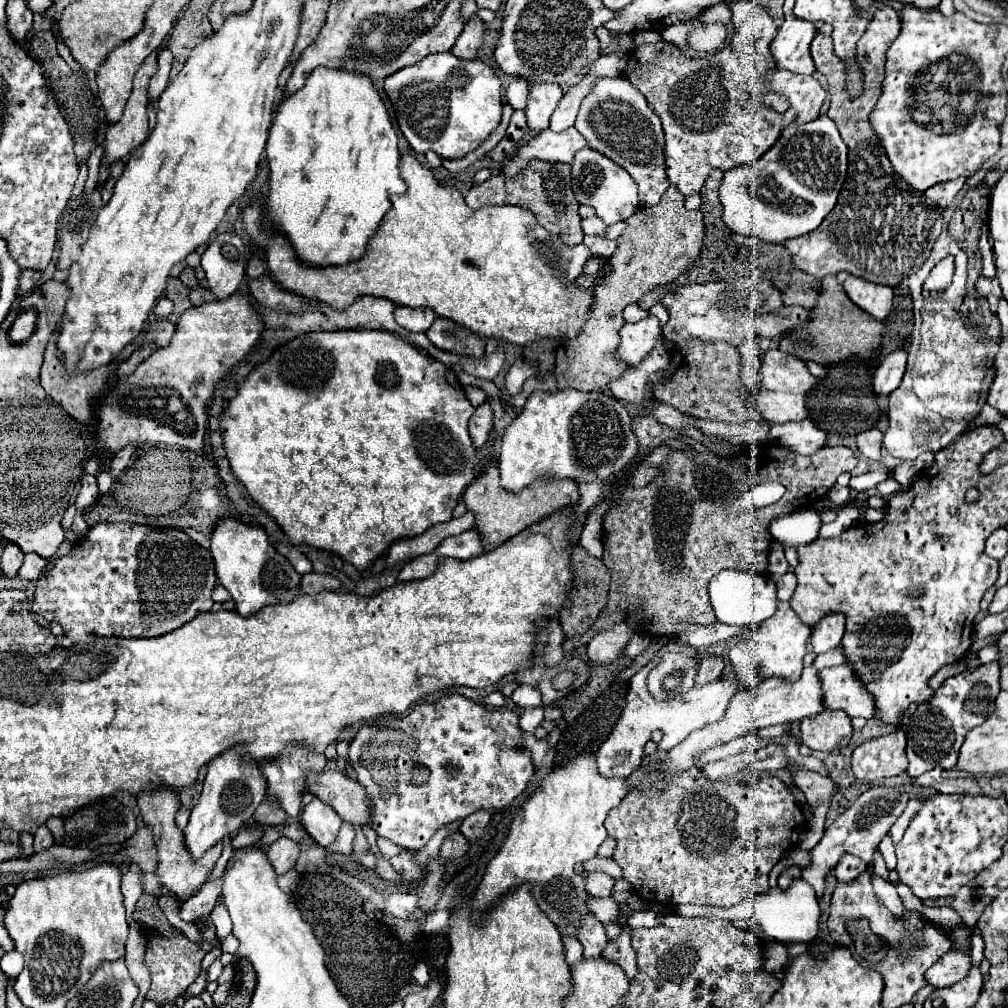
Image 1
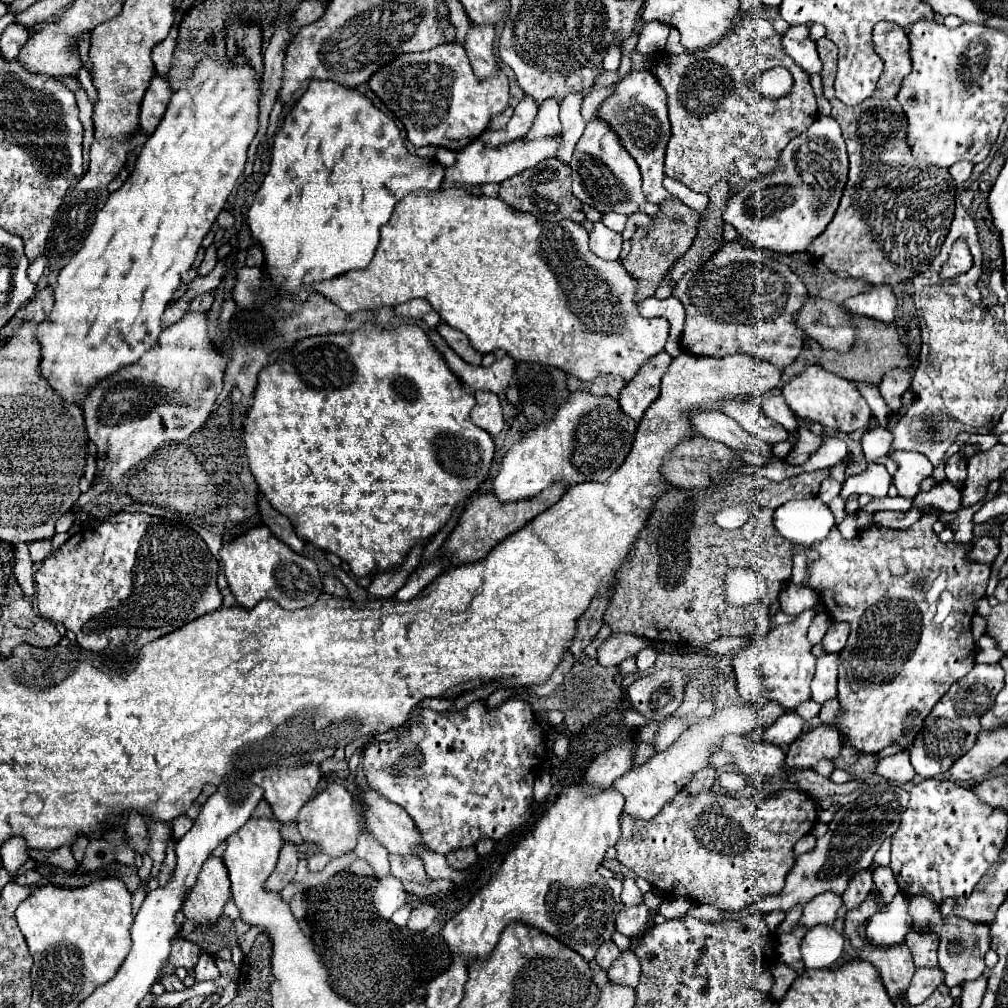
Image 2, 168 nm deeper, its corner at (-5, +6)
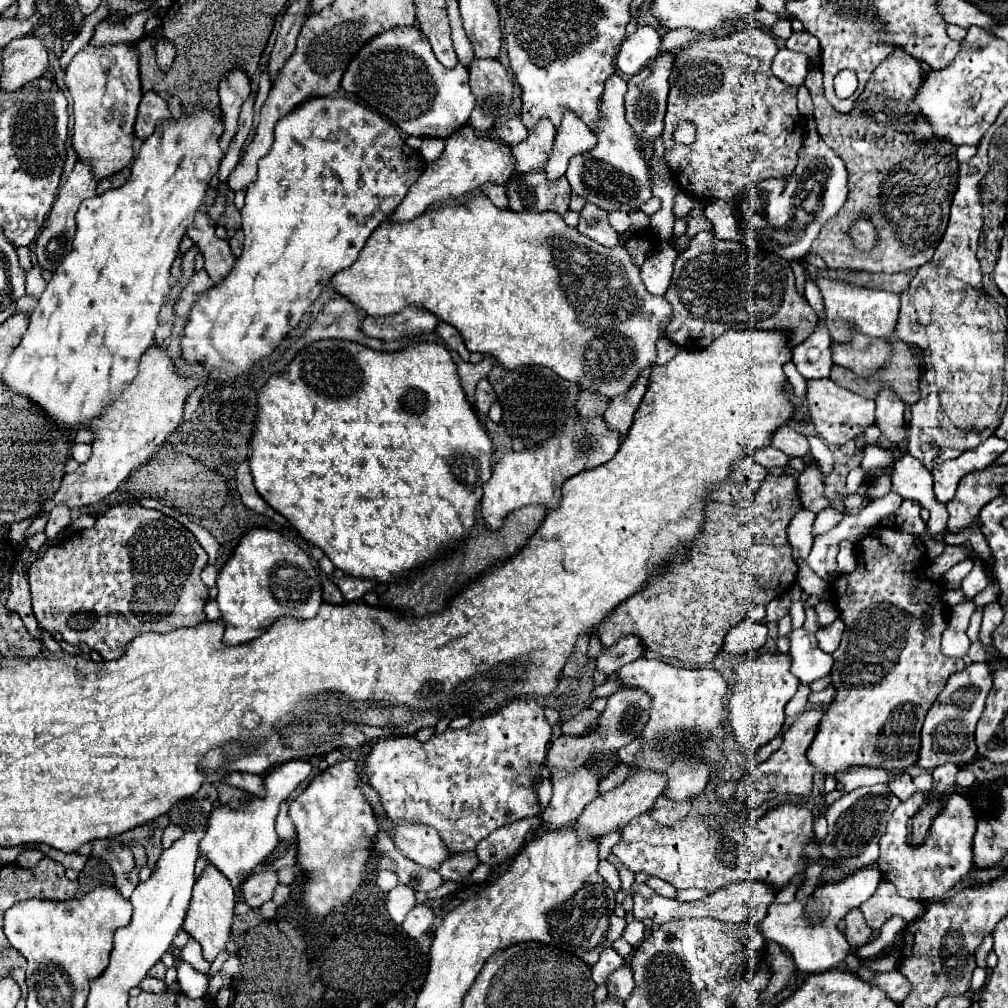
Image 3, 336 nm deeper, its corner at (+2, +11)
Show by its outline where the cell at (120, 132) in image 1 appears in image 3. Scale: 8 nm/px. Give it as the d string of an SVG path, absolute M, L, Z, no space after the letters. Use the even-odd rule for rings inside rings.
M76 162L72 174L68 176L66 184L60 186L58 190L58 198L52 206L52 212L50 216L46 218L44 222L44 228L40 230L38 238L36 238L36 244L34 244L34 250L36 250L36 256L38 256L38 264L42 270L48 270L48 272L54 272L56 266L64 260L64 256L72 250L72 240L74 240L74 234L76 234L76 210L80 208L82 200L84 198L92 198L96 196L96 176L92 174L92 164L88 162Z

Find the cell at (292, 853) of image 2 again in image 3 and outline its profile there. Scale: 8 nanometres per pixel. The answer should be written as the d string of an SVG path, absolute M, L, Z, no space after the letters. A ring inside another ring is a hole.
M268 868L262 872L252 874L250 878L246 878L244 886L242 886L242 898L250 908L258 908L264 902L272 900L274 896L274 888L278 886L278 876L276 870Z

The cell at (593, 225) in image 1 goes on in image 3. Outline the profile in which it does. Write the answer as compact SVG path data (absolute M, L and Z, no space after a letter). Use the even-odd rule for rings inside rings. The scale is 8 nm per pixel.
M620 210L610 212L610 214L608 214L608 222L612 224L612 228L614 228L618 234L624 234L624 232L628 230L628 226L630 226L628 214L626 214L626 212L620 212Z

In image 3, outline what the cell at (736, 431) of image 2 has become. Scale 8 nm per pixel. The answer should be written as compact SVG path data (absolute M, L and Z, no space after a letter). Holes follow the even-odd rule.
M764 446L760 448L756 454L754 454L756 462L760 462L762 466L766 468L772 468L772 466L786 466L788 464L788 456L780 450L776 450L774 446Z

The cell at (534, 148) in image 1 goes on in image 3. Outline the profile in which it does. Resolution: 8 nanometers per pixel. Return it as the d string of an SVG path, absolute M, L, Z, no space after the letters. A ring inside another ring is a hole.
M464 126L460 132L452 134L452 138L446 138L446 148L442 156L426 166L424 174L410 188L408 196L394 210L392 218L396 222L408 222L418 214L422 214L430 204L464 196L466 192L480 188L484 182L504 184L514 174L514 168L516 168L516 160L512 156L510 146L504 146L504 142L500 140L480 138L474 134L470 126Z

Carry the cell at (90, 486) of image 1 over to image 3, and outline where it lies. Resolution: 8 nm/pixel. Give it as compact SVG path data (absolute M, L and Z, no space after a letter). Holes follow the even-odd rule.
M74 444L74 446L72 446L72 458L74 458L78 464L82 464L84 460L88 460L90 454L92 454L90 444Z

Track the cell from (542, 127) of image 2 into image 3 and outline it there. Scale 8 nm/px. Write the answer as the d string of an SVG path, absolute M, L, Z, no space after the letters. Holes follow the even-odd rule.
M542 118L536 124L536 128L532 132L528 132L530 136L512 148L512 154L516 158L516 172L526 174L526 172L546 164L548 154L552 150L552 142L554 142L554 132L556 132L556 128L552 126L552 120Z

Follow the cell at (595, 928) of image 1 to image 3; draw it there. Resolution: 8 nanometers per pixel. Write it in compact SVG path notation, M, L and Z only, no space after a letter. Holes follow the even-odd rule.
M608 948L600 954L600 960L592 966L592 980L596 984L604 984L608 974L612 974L614 970L618 970L620 966L624 964L624 958L614 950L614 948Z

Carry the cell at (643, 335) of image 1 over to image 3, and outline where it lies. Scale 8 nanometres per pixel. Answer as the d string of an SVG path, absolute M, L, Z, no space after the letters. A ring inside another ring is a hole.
M476 196L464 204L444 204L432 210L426 210L420 214L416 220L410 222L394 222L394 220L384 220L376 232L368 238L364 250L360 252L360 258L348 268L342 270L332 278L332 288L348 298L356 308L364 310L368 316L390 316L400 312L408 304L424 306L432 314L436 314L440 320L452 324L464 338L466 348L470 352L480 352L480 354L492 354L504 368L518 368L522 364L540 364L548 366L554 370L558 376L564 380L576 382L582 390L592 390L596 394L604 394L608 398L614 398L622 392L626 392L634 380L638 378L640 370L646 366L654 364L656 360L656 340L660 336L660 322L672 314L672 306L662 298L662 296L652 296L642 280L640 280L640 268L632 262L630 254L626 252L624 246L614 246L614 248L604 248L584 234L580 234L576 228L568 226L560 214L556 212L514 212L514 210L502 210L492 204L488 196Z

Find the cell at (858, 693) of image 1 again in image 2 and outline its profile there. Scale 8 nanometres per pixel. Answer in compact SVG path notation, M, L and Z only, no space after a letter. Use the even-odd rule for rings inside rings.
M827 653L817 657L817 671L811 681L813 699L817 703L825 703L831 697L837 697L837 659L839 655Z

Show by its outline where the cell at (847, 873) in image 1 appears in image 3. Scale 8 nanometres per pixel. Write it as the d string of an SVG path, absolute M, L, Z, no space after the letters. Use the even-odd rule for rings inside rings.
M852 908L846 916L844 916L844 922L846 922L846 928L844 928L844 934L848 938L848 942L856 948L860 948L864 942L868 942L872 938L872 930L868 928L868 924L864 922L864 916L858 908Z

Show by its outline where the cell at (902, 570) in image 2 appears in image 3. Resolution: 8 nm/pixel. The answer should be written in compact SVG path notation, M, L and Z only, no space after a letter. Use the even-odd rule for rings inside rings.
M882 526L874 534L862 538L860 554L856 558L856 570L836 576L830 586L830 598L836 604L840 618L846 622L842 642L834 652L832 684L836 696L824 710L818 724L818 734L808 748L808 760L816 772L834 776L852 766L876 766L884 770L908 768L916 762L920 750L920 730L928 708L944 688L950 674L964 670L962 658L948 658L940 650L942 632L948 626L946 604L942 600L942 582L930 580L926 570L930 558L924 542L902 528Z

